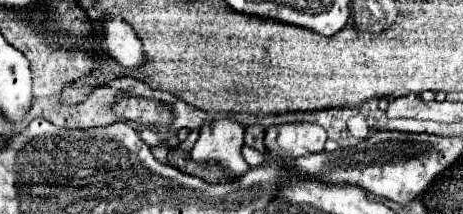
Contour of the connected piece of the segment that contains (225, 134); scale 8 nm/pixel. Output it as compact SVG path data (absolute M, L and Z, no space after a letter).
M226 116L214 118L212 122L204 122L204 124L202 124L198 142L194 144L190 156L192 156L196 162L218 162L222 168L230 170L232 174L242 176L242 174L248 170L248 164L244 162L244 158L242 158L242 154L240 154L240 148L242 148L242 144L244 144L242 138L244 138L244 126L242 126L238 120L226 118Z

